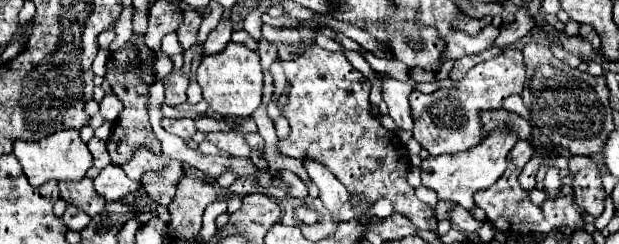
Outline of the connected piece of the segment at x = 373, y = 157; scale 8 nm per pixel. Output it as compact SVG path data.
M316 44L308 46L298 60L280 64L292 90L290 102L284 108L284 116L290 122L290 134L278 140L278 154L298 160L316 160L346 186L350 196L358 194L368 204L386 198L392 202L394 212L406 216L416 228L436 228L438 222L432 208L416 198L414 188L406 180L410 166L406 146L370 112L370 80L358 72L342 52L328 52Z

